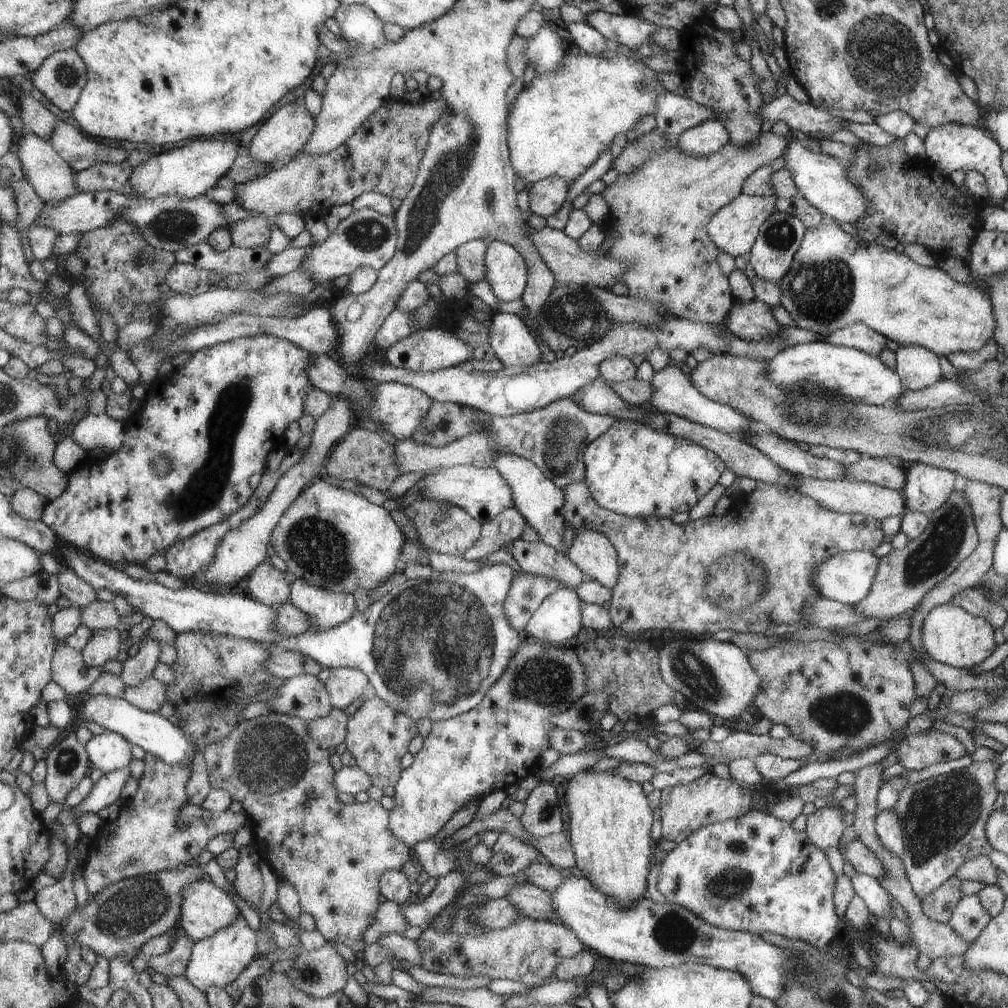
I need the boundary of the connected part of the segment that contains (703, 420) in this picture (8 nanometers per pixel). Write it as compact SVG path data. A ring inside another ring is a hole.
M669 363L665 368L656 371L651 384L654 386L655 394L649 404L652 408L656 408L658 412L686 418L692 423L699 423L700 425L727 433L733 438L746 439L751 434L750 422L753 418L730 405L724 405L704 396L676 364Z

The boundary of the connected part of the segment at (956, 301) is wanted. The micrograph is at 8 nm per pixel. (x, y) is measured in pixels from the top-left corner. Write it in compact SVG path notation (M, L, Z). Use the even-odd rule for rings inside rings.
M833 220L807 228L793 266L778 284L783 293L781 306L790 312L796 325L820 336L861 321L900 345L917 345L929 349L938 357L947 357L955 352L979 352L997 330L993 300L984 289L972 283L961 284L936 267L920 266L896 250L885 249L875 243L858 242Z

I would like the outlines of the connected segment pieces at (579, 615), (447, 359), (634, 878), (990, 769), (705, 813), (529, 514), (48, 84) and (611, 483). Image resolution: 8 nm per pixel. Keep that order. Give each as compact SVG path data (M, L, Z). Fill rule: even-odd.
M559 587L540 604L524 633L550 645L564 646L584 627L583 604L576 591Z
M428 327L427 329L414 330L410 337L400 340L382 355L390 365L395 367L431 372L458 367L465 361L470 361L473 358L473 348L452 331Z
M587 768L586 771L580 772L572 778L568 778L568 786L566 788L566 801L570 810L570 841L575 855L576 867L584 873L584 878L593 882L593 886L599 891L605 894L606 897L613 899L621 908L629 908L634 905L640 896L644 894L646 886L648 886L648 872L650 872L650 858L652 858L652 838L650 838L650 826L654 822L652 818L652 808L648 806L648 798L646 794L642 792L643 786L634 783L630 780L625 780L620 776L617 776L611 770L608 772L593 773Z
M973 762L969 768L956 770L950 774L934 776L929 780L922 780L917 784L907 785L900 793L893 812L899 819L907 838L907 856L902 859L906 875L914 893L922 899L931 891L941 887L948 878L956 876L958 870L967 861L981 855L990 855L993 846L990 845L986 833L989 817L993 813L993 806L998 798L994 785L995 773L999 765L994 762Z
M707 771L701 778L688 785L674 786L662 790L660 811L662 811L662 836L664 847L672 847L686 841L695 831L704 826L736 819L750 811L750 792L733 779L724 780Z
M505 453L494 463L493 468L509 482L510 489L513 490L514 507L526 518L530 527L539 532L541 542L552 546L558 553L565 553L563 547L563 532L565 527L565 512L563 509L564 492L554 485L544 473L541 472L530 460L517 455Z
M75 47L46 60L32 80L61 110L74 111L89 84L89 66Z
M618 419L606 430L604 435L598 436L593 442L590 442L584 452L583 462L585 463L585 484L589 486L590 493L593 494L593 498L597 501L597 504L601 505L604 509L609 509L611 512L628 517L648 517L655 515L659 518L671 518L678 512L689 512L698 503L699 499L706 495L719 482L721 474L726 470L721 458L709 449L703 448L701 445L695 444L685 437L661 432L650 425L643 424L643 422L628 421L627 419Z

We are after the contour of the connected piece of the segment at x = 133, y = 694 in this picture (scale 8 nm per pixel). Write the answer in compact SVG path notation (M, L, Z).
M154 677L142 680L141 684L126 688L126 701L142 711L159 713L168 701L167 686Z

